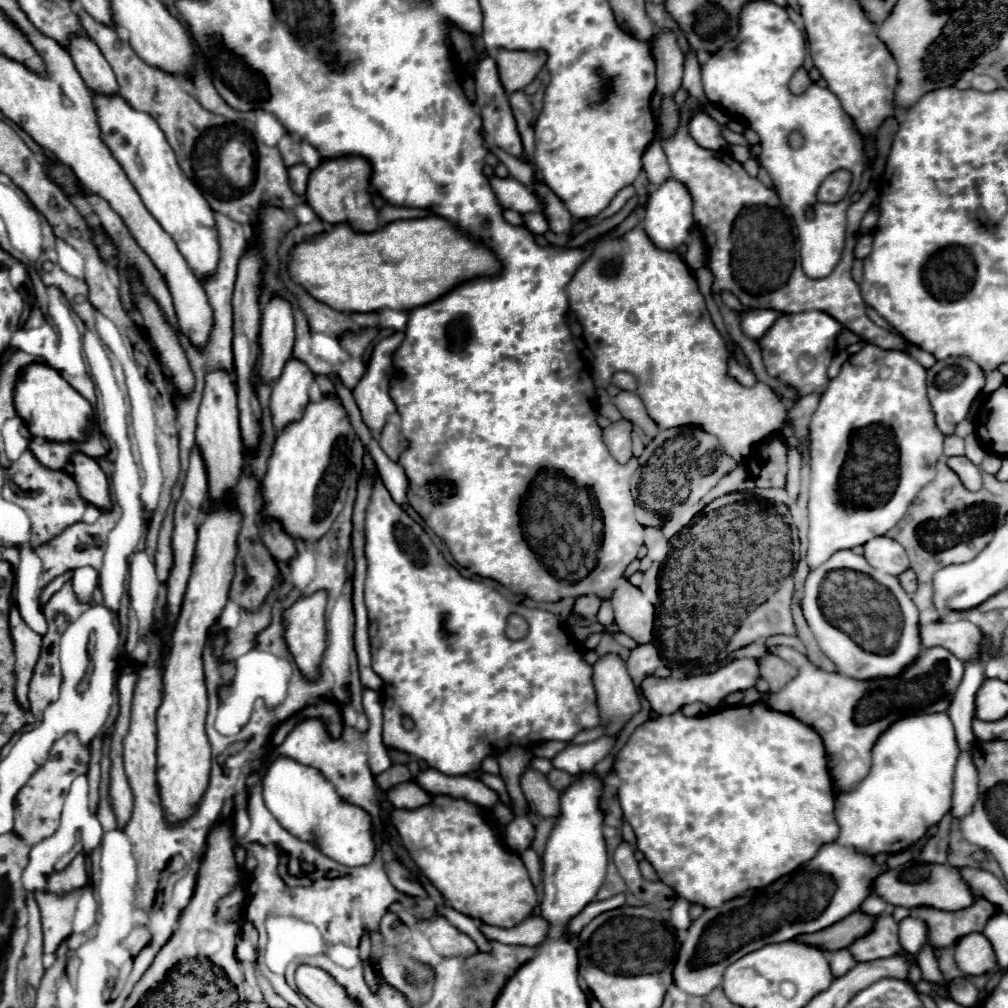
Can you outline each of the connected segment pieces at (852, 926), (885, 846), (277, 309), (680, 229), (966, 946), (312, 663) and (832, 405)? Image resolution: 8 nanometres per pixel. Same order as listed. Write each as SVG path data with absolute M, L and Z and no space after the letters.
M858 910L858 912L852 912L850 916L846 916L844 920L832 924L830 928L824 928L822 932L814 932L810 936L798 936L796 940L816 946L820 950L850 948L854 944L854 940L872 932L874 920L876 920L876 916L870 916L870 914Z
M944 712L934 714L914 714L896 720L882 732L872 748L872 768L866 780L850 794L838 794L836 798L836 820L840 826L840 836L836 844L852 846L866 854L878 852L900 852L918 842L932 824L938 824L942 816L950 810L952 800L952 780L954 766L958 758L958 746L954 738L954 728Z
M274 296L268 300L262 314L262 366L260 374L266 382L280 376L294 346L294 314L286 298Z
M674 178L664 180L648 196L646 216L642 220L642 228L646 230L646 234L654 242L654 246L658 246L660 250L676 250L680 244L686 242L690 226L694 224L692 206L694 206L694 202L690 200L690 192L686 192L686 188L682 188L682 184L678 184L678 180L674 180Z
M974 932L966 934L956 942L956 964L964 974L980 976L996 968L996 956L986 936Z
M314 592L310 596L300 596L290 608L282 612L284 642L294 656L294 662L306 680L318 680L320 662L326 650L326 592Z
M864 344L858 354L850 356L850 360L846 360L842 364L840 374L828 382L828 388L820 398L818 410L814 412L814 416L810 420L810 502L808 502L808 518L810 518L808 564L810 564L810 568L818 568L838 550L862 546L870 538L884 536L890 528L894 528L906 514L906 508L910 506L914 496L936 476L936 462L942 456L942 442L944 442L944 436L934 424L934 414L932 414L930 402L926 398L926 370L922 368L920 362L916 362L910 354L906 354L902 350L882 350L874 344Z

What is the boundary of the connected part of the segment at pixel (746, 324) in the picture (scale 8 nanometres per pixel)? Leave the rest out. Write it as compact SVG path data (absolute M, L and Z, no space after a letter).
M746 310L742 314L742 330L752 340L758 340L774 324L778 316L780 316L778 312L770 312L770 310Z

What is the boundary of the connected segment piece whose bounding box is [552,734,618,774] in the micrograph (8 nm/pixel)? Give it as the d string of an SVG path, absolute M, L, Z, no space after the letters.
M604 734L594 742L580 744L580 746L568 746L564 752L560 752L552 764L558 770L578 774L578 772L588 772L596 762L600 762L604 756L608 756L618 740L618 734Z

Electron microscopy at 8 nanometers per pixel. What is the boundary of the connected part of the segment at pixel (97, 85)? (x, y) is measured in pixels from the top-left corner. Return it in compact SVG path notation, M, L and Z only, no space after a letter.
M76 36L72 38L68 52L82 80L86 80L86 86L92 92L110 92L110 96L118 94L116 76L94 40L90 40L88 36Z

